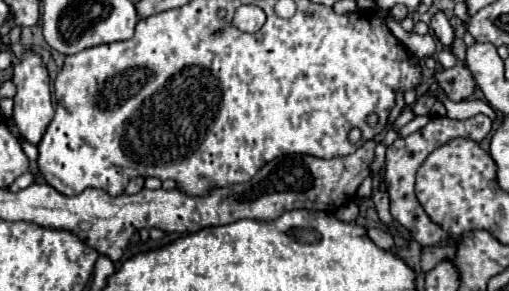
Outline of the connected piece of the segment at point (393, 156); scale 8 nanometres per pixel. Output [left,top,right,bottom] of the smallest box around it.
[385,114,493,248]

